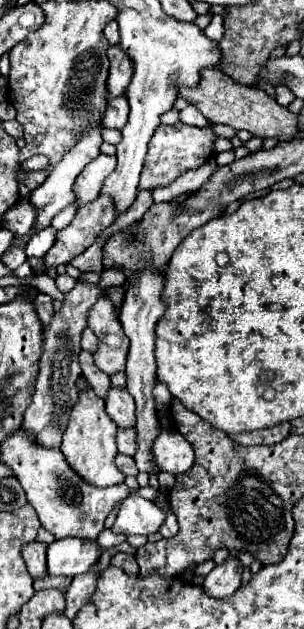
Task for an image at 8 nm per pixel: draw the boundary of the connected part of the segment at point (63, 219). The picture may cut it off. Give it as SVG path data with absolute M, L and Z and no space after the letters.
M70 204L64 212L60 212L60 214L52 220L54 230L62 230L62 228L66 228L66 226L70 224L70 220L74 218L74 214L76 214L76 206L74 206L74 204Z

